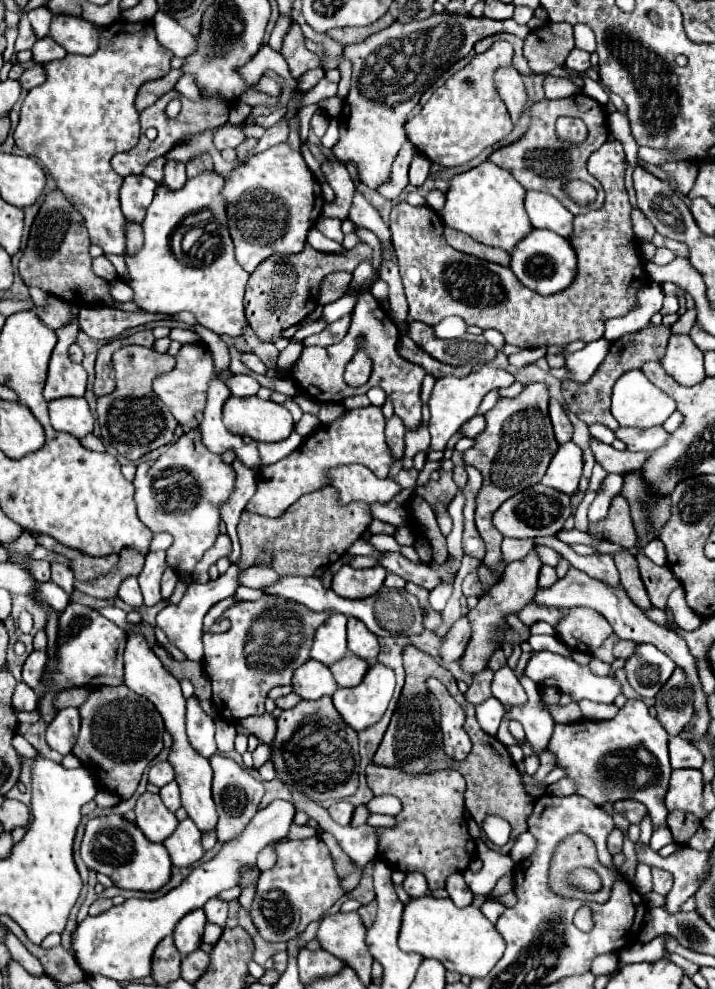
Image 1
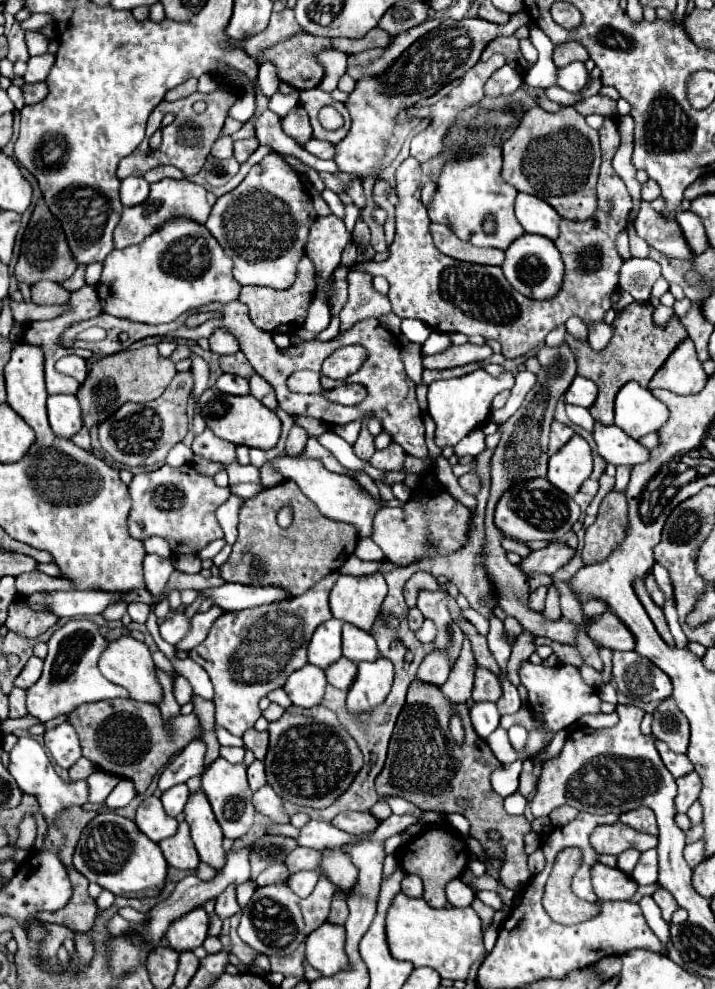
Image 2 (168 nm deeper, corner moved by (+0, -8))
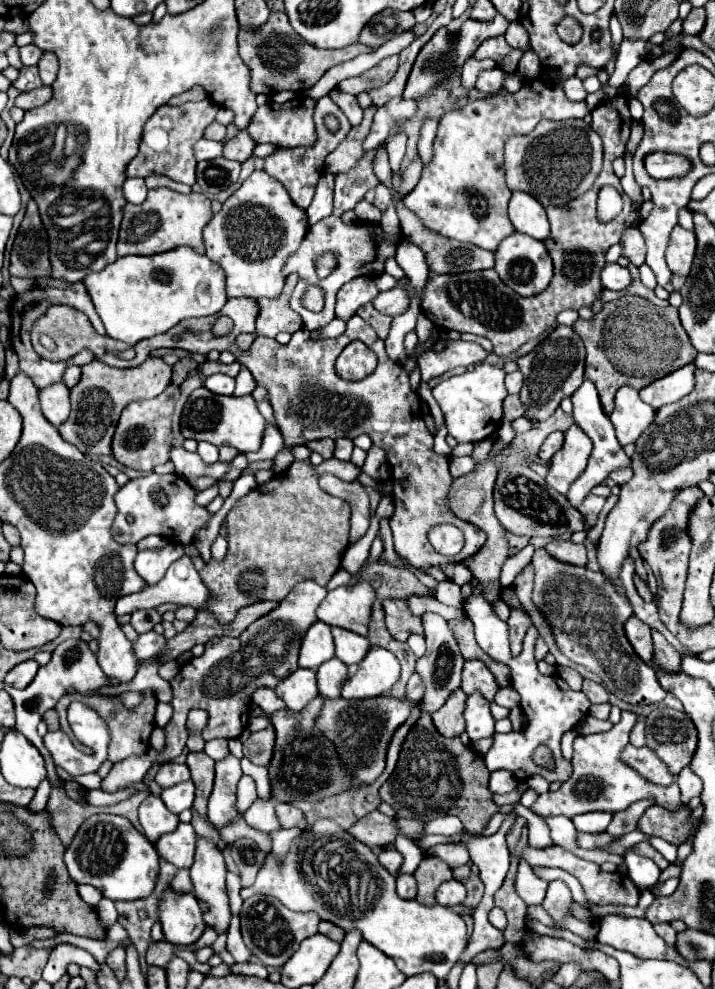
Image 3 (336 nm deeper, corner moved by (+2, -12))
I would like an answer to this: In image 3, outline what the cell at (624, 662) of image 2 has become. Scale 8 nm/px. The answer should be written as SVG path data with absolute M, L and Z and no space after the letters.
M544 548L534 552L532 566L532 602L548 620L558 650L572 662L594 672L610 694L628 704L656 704L664 700L666 690L660 686L654 668L638 658L624 634L624 624L632 616L632 606L628 598L616 590L612 580L584 566L560 562Z

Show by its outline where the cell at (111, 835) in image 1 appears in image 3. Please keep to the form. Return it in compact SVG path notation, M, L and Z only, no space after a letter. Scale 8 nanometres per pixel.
M96 814L84 820L64 854L70 878L76 884L90 884L108 900L138 900L146 898L158 878L158 852L140 834L128 818L114 814Z

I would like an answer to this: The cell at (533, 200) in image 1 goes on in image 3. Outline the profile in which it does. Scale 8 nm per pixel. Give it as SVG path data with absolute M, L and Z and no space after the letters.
M520 190L512 192L508 216L510 216L510 222L514 224L514 228L518 232L528 234L536 240L544 240L548 236L550 224L548 224L548 218L546 218L546 210L530 194L520 192Z

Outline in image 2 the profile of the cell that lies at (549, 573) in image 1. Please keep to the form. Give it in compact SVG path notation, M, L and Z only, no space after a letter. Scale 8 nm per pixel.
M540 586L540 588L536 588L536 590L530 594L530 608L532 608L532 610L544 610L546 592L548 592L548 588L546 588L546 586Z

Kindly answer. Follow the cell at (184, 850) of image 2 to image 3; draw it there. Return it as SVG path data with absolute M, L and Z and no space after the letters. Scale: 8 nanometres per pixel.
M178 824L174 832L160 836L156 850L176 868L190 868L196 852L196 832L192 824Z

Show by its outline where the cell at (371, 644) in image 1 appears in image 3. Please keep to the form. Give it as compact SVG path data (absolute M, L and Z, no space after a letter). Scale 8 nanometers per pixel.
M332 628L332 636L336 646L336 658L340 658L344 664L356 664L368 652L370 642L364 636L358 636L344 628Z

